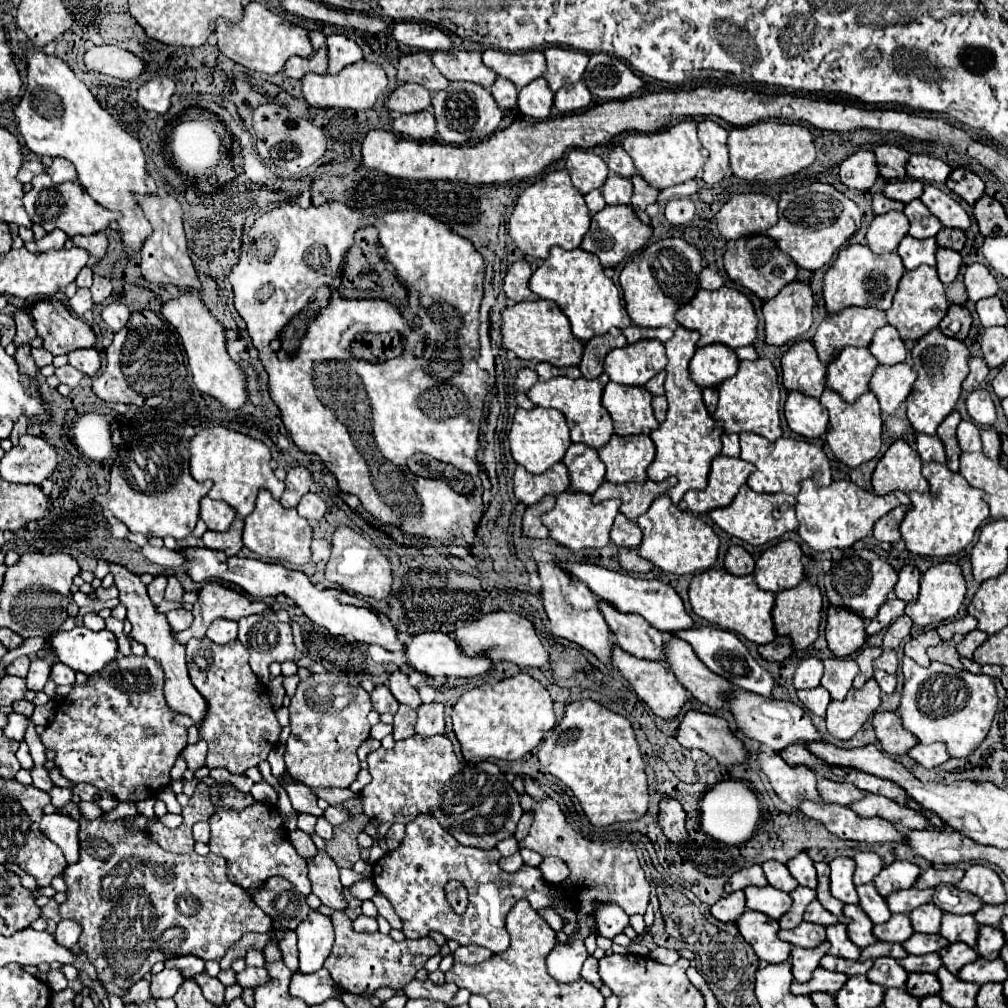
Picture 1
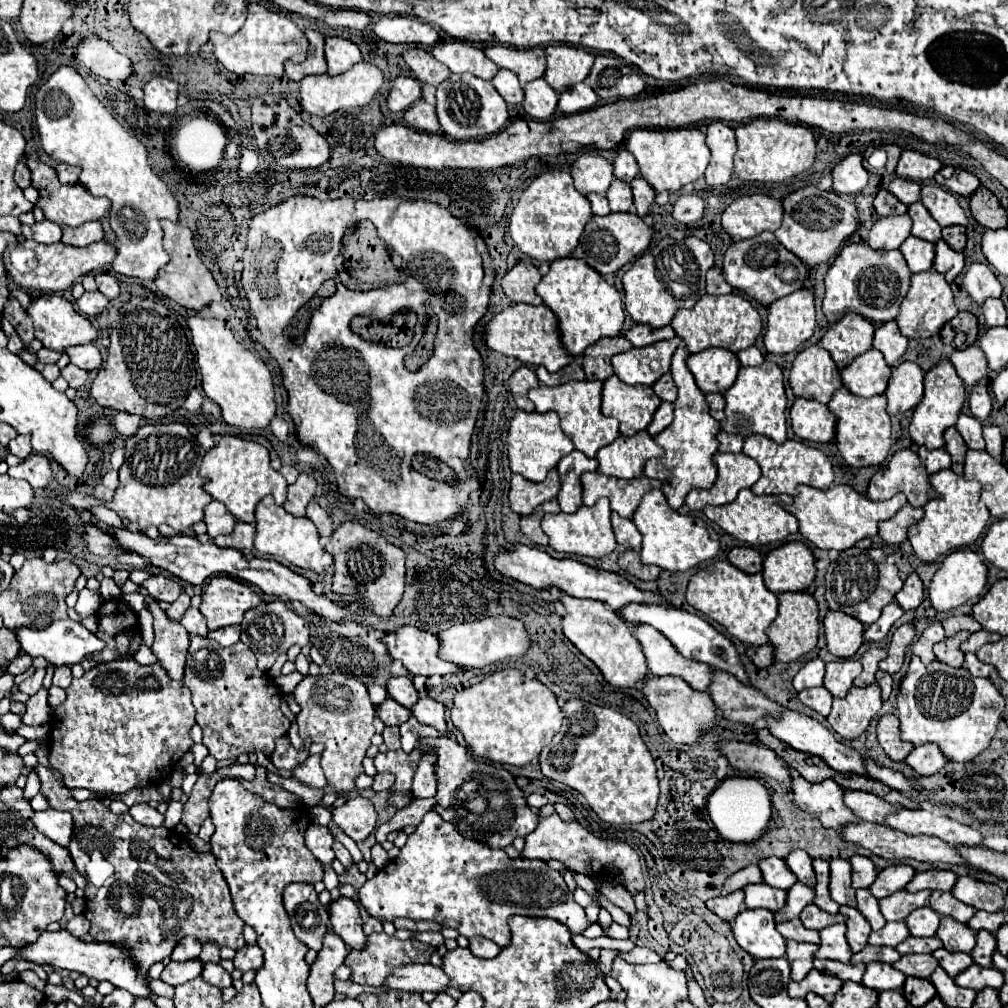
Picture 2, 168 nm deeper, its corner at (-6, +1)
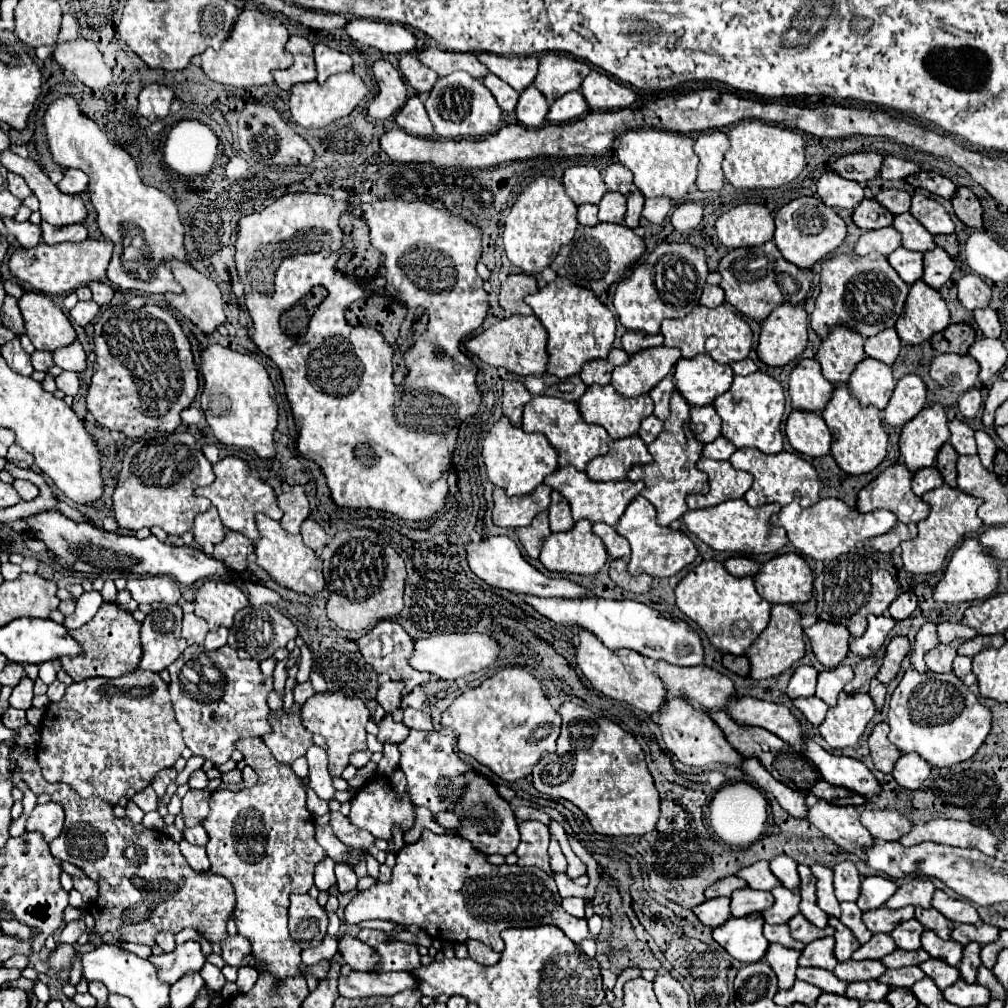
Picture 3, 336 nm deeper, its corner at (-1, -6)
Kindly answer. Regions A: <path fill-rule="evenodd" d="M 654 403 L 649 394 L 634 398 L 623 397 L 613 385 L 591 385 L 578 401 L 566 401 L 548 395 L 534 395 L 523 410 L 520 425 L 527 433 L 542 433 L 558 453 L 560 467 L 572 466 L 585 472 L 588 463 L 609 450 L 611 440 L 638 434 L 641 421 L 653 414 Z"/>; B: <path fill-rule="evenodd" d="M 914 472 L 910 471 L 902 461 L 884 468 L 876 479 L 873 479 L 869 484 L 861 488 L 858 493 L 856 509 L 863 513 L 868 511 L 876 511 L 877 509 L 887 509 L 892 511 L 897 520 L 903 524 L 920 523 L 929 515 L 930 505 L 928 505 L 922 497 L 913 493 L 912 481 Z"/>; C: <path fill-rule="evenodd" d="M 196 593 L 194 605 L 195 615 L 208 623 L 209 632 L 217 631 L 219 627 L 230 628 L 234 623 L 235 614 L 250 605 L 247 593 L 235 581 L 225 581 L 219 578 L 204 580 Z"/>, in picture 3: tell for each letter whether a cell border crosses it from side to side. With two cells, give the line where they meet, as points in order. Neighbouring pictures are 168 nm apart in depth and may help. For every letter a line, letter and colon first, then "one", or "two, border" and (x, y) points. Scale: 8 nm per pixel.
A: two, border (578, 401), (580, 414), (588, 422), (599, 424), (612, 439)
B: one
C: one

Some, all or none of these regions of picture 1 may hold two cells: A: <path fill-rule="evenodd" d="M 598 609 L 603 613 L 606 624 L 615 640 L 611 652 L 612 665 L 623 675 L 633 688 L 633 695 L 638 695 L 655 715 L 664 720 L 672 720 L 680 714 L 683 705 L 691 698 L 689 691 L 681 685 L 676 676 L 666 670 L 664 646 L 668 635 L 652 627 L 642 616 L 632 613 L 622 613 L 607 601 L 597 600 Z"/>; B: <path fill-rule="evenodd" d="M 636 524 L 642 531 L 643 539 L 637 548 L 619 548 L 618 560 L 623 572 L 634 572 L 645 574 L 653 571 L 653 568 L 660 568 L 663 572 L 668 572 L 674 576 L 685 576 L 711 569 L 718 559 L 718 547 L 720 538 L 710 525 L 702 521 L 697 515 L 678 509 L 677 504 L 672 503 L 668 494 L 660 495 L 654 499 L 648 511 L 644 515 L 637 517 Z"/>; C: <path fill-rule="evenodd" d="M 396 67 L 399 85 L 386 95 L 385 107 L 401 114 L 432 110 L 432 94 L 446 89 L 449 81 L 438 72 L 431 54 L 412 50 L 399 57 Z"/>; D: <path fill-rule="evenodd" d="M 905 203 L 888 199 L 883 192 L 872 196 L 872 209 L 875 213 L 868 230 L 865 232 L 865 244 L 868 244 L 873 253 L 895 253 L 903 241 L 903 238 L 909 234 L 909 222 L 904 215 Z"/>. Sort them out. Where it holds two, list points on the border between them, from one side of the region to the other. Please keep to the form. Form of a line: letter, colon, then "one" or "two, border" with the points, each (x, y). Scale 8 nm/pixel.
A: two, border (615, 642), (624, 651), (633, 656), (662, 662)
B: two, border (637, 548), (637, 551), (655, 567)
C: two, border (399, 83), (417, 82), (425, 86), (432, 93)
D: two, border (902, 212), (900, 210), (889, 210), (875, 215)

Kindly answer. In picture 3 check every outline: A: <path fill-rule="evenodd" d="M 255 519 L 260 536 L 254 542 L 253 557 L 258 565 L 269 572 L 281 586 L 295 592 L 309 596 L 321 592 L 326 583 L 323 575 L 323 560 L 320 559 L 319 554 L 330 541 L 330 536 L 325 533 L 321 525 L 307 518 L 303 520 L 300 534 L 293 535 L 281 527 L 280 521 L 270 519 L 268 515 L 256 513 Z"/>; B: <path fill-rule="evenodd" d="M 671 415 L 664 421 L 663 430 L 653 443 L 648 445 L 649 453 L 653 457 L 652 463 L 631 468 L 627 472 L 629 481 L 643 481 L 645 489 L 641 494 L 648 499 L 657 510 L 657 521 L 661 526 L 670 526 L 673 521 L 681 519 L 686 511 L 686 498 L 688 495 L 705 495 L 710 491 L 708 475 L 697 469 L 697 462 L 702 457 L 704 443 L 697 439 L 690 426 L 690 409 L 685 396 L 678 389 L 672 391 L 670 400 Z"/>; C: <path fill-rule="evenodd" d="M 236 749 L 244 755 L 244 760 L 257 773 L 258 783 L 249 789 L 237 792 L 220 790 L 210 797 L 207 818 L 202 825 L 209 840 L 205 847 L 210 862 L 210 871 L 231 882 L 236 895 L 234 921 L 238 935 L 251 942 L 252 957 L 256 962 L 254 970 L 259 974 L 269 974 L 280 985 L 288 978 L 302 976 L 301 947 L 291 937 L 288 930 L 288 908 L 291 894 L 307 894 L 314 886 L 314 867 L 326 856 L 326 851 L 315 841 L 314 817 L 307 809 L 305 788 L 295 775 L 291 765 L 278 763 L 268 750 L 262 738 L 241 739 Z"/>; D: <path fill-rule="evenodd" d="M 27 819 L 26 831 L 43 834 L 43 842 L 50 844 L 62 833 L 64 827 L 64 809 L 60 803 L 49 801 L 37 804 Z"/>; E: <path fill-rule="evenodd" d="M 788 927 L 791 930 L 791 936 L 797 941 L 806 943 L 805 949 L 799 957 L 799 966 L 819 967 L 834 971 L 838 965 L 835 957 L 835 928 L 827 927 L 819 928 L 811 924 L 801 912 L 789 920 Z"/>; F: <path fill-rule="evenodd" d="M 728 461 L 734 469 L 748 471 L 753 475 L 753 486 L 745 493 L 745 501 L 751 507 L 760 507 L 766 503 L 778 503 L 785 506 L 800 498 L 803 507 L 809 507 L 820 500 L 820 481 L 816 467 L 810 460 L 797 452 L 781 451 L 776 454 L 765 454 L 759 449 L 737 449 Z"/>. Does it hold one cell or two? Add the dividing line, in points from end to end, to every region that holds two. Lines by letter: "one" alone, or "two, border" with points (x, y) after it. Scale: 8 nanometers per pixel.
A: two, border (300, 533), (302, 540), (318, 554)
B: one
C: one
D: one
E: two, border (833, 936), (823, 936), (806, 944)
F: one

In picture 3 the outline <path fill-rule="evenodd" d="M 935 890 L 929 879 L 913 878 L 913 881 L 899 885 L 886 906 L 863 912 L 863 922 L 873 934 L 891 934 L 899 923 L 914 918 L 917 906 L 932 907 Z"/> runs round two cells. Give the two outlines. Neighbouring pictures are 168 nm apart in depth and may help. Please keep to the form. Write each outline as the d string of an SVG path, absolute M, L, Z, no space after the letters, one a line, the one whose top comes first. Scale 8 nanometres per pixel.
M913 878L909 883L899 885L897 891L890 897L886 907L889 909L899 909L912 905L915 908L932 907L935 885L929 879Z
M912 905L899 909L889 909L886 906L878 907L877 909L863 912L863 922L873 934L891 934L899 923L914 918L915 909Z

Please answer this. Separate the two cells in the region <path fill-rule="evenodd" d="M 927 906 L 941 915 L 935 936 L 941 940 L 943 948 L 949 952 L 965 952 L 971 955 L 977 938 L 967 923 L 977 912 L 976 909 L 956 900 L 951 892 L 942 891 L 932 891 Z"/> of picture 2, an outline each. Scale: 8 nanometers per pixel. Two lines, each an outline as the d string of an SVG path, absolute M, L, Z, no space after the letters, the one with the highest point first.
M932 891L927 906L938 912L938 915L950 916L962 924L967 924L977 912L972 906L967 906L960 900L956 900L954 896L951 896L951 892Z
M941 916L935 936L941 940L943 948L949 952L965 952L969 955L977 941L976 933L968 928L967 924L956 922L950 916Z

